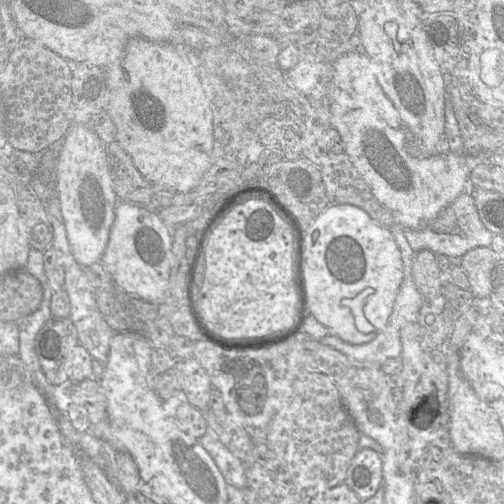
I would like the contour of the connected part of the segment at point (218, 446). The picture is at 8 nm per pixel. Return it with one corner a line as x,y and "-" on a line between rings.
209,431
198,441
213,459
227,485
238,489
248,487
246,466
222,442

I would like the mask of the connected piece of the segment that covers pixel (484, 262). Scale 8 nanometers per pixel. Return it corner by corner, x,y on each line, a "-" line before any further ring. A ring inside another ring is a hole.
477,247
459,260
470,282
470,291
476,298
489,298
493,289
493,271
497,261
490,247

